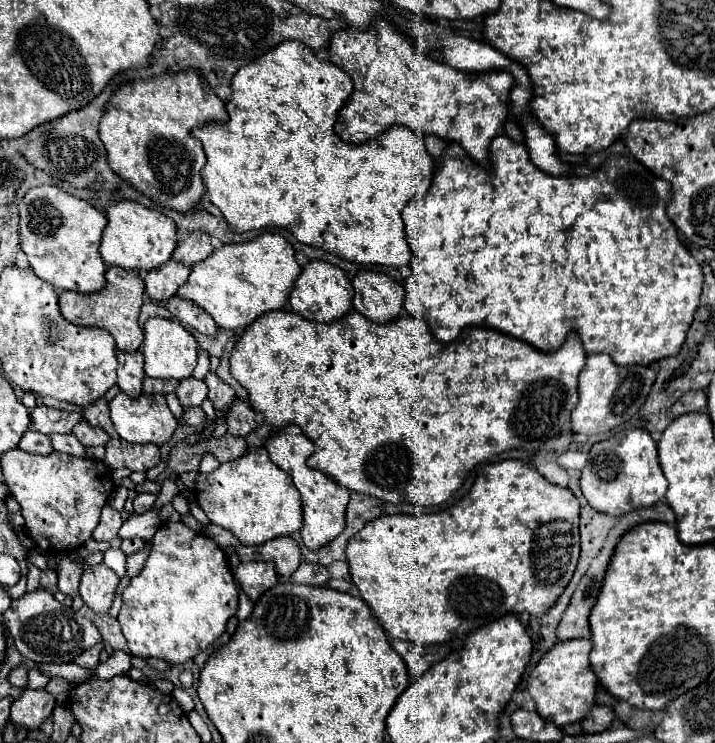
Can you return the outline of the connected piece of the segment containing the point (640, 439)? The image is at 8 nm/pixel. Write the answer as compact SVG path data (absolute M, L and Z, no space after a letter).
M638 427L624 431L624 437L612 437L596 443L588 453L588 461L580 477L582 493L590 507L598 513L620 517L662 501L668 489L668 481L658 465L656 455L656 443L652 441L650 433Z

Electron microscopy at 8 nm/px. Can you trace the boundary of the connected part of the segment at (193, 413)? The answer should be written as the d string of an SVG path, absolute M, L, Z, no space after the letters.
M202 407L188 409L188 411L184 413L184 421L186 421L186 425L192 425L192 427L202 427L202 425L206 425L206 413L202 411Z

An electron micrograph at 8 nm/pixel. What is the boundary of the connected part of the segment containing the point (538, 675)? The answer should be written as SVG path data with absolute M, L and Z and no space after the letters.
M570 639L570 641L558 641L546 657L532 669L528 679L528 693L536 701L538 713L554 721L558 727L582 721L588 711L594 707L596 691L598 691L598 677L594 675L590 667L590 655L592 641L590 639Z

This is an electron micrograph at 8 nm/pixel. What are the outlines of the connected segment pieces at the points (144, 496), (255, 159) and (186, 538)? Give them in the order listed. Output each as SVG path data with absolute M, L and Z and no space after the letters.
M138 493L136 497L134 497L134 511L136 513L146 513L152 505L154 505L154 501L156 501L156 495L152 495L152 493Z
M284 41L282 45L274 47L270 53L256 59L254 63L250 63L246 67L240 67L238 73L234 75L234 81L232 81L232 99L226 103L230 119L222 125L204 125L204 127L198 127L198 129L192 131L192 135L196 139L200 139L204 151L206 151L206 165L202 169L202 179L206 183L210 201L224 213L228 225L238 233L246 233L246 231L276 225L276 227L288 229L300 243L330 251L330 253L334 253L334 255L338 255L346 261L360 263L360 265L402 267L402 265L410 263L412 251L408 247L408 241L402 239L404 237L404 223L400 219L400 211L414 195L426 193L430 189L430 181L432 181L432 175L434 175L434 159L426 151L424 141L412 131L402 131L402 127L392 127L392 131L386 131L382 139L374 139L374 141L368 141L368 143L362 143L362 145L344 143L334 133L334 123L336 123L338 111L346 103L346 81L352 81L350 75L346 75L340 67L336 67L330 61L320 61L310 47L300 45L298 41Z
M166 521L152 539L150 555L140 575L130 579L122 595L118 623L134 657L156 657L172 665L194 659L212 645L238 609L238 589L224 551L208 537L194 533L182 521Z

